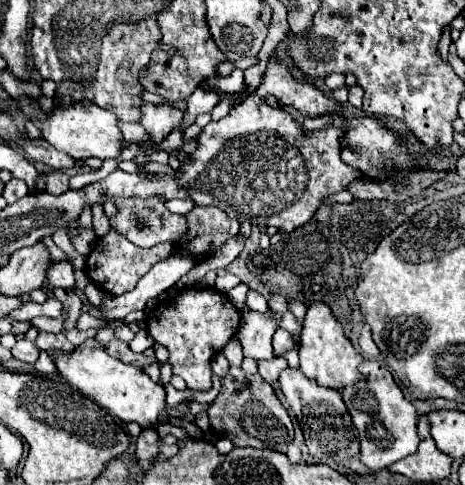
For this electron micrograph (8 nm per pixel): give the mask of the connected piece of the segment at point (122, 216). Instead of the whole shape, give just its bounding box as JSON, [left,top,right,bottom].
[110,196,188,248]

